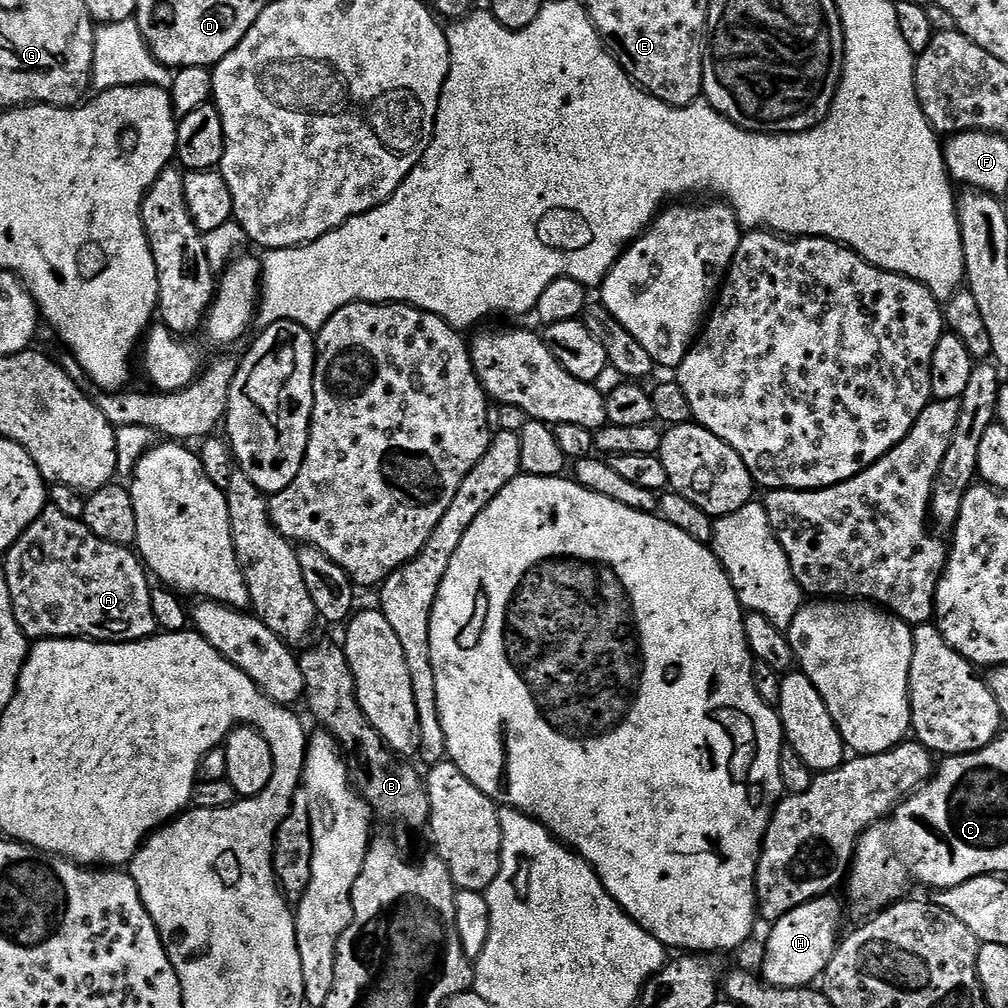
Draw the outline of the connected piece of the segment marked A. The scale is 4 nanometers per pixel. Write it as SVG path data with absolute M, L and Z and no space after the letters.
M48 506L18 542L3 557L2 570L10 590L14 618L29 641L94 640L97 642L127 642L148 640L157 635L154 606L150 606L153 585L139 555L127 544L102 542L83 520L66 518L62 510Z

